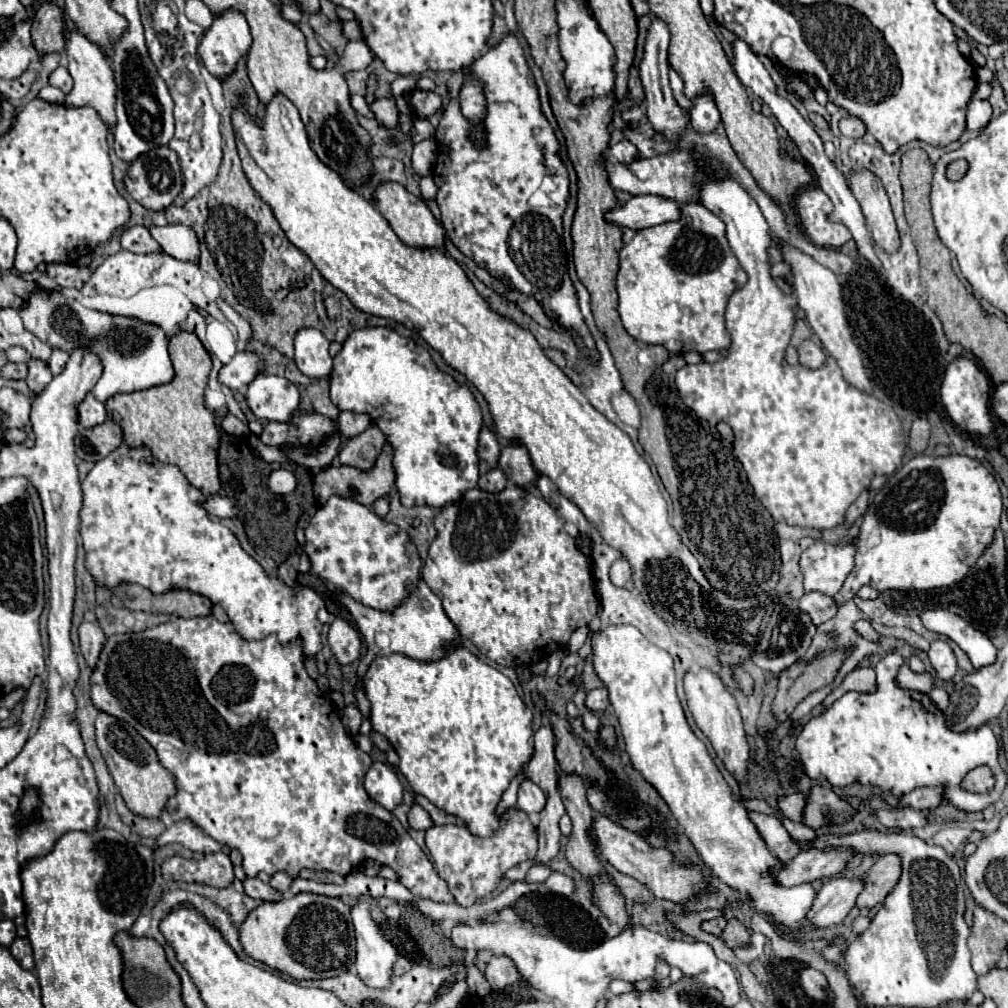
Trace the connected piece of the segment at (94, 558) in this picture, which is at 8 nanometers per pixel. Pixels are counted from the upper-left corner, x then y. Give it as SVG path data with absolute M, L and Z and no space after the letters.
M122 444L104 460L96 462L94 468L82 482L84 506L80 512L80 536L86 550L86 570L92 574L96 586L106 586L114 590L118 584L140 584L154 594L164 594L170 590L190 590L210 598L214 604L220 604L228 614L230 622L242 638L260 640L270 634L278 636L280 644L302 636L304 656L314 656L320 644L322 624L318 622L317 613L325 603L312 588L302 584L286 586L282 580L274 580L266 570L242 550L238 538L222 524L210 520L210 514L202 506L206 496L194 488L178 466L158 462L148 446L132 448Z

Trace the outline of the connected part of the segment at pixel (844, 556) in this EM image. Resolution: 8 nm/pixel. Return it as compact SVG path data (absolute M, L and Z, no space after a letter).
M816 542L810 546L800 560L806 592L818 590L834 596L854 568L854 552L852 542L840 546Z

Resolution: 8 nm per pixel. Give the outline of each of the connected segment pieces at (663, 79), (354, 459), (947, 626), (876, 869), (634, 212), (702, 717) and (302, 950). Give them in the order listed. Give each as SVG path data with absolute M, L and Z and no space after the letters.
M652 16L652 24L648 28L648 36L646 36L646 46L644 46L644 58L640 62L640 82L644 86L646 92L646 100L648 100L648 120L650 124L662 132L668 140L678 140L678 136L684 132L686 126L686 110L680 108L672 96L670 90L670 82L668 82L668 42L670 42L670 34L666 30L666 22L662 22L658 16Z
M370 424L362 434L348 438L342 450L338 452L338 460L344 466L354 466L358 470L370 470L386 442L386 434L376 424Z
M926 610L922 614L922 624L928 630L936 634L944 634L950 640L954 640L970 658L976 670L996 662L998 650L994 648L994 644L980 630L972 628L966 620L958 618L956 614L950 614L948 610Z
M884 854L872 868L866 872L866 886L860 892L856 906L858 908L874 908L882 904L890 890L898 884L902 874L902 862L898 854Z
M656 194L632 196L632 200L626 206L618 206L606 214L606 220L634 230L658 226L678 218L680 218L680 204Z
M700 668L698 672L686 672L684 674L684 690L686 690L688 708L692 712L692 718L698 724L698 728L708 736L718 758L726 764L728 772L736 780L744 782L746 780L746 764L748 764L748 742L746 742L740 710L738 710L734 696L728 692L722 678L708 668Z
M296 894L280 902L262 902L240 926L242 950L294 980L322 980L346 972L356 958L350 906L340 898Z

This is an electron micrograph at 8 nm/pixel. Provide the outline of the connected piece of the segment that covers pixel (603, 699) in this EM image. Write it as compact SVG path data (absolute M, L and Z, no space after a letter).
M606 686L594 688L594 690L586 696L586 708L588 708L588 710L604 710L606 706L608 706L608 690L606 690Z

